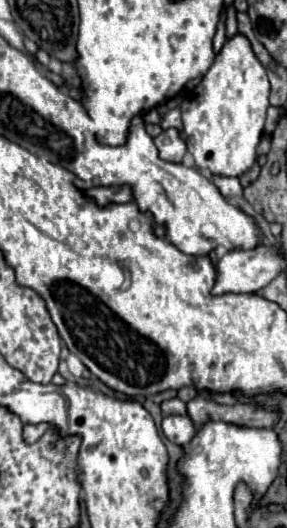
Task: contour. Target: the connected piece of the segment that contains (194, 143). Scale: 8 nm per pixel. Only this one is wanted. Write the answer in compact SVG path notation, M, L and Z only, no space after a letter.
M236 35L226 41L202 83L184 97L180 107L184 139L188 153L194 159L194 167L206 171L208 175L222 177L240 177L250 171L258 159L268 95L270 83L266 69L256 59L250 41L244 35Z

